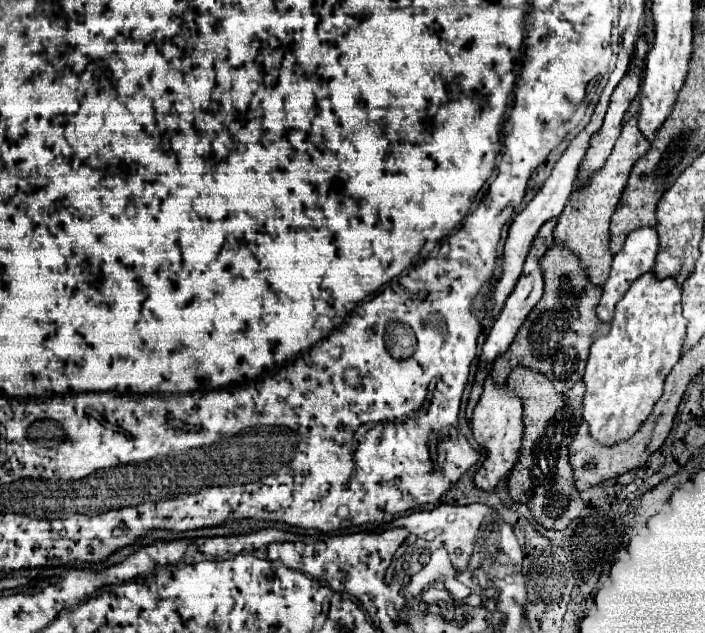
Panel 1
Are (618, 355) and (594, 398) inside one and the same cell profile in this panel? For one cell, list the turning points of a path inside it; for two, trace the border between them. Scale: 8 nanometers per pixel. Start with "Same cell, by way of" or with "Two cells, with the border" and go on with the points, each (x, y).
Same cell, by way of (605, 393)

